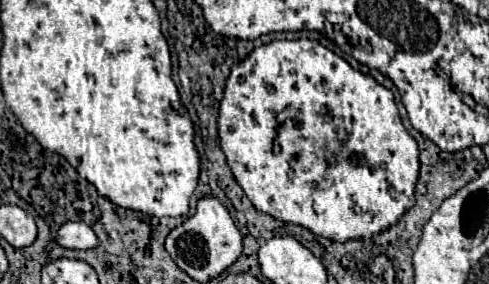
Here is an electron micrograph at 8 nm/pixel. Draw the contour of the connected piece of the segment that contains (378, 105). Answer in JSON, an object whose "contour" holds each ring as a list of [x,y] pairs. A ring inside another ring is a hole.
{"contour":[[[276,40],[270,42],[262,48],[256,48],[246,60],[242,60],[238,66],[232,68],[228,82],[226,82],[226,90],[224,90],[224,98],[220,102],[220,114],[218,114],[218,134],[220,134],[220,146],[226,154],[226,160],[232,168],[232,174],[236,178],[236,182],[242,186],[244,194],[250,198],[250,202],[260,210],[266,212],[270,216],[274,216],[276,220],[282,222],[292,222],[292,224],[300,224],[304,228],[308,228],[310,232],[314,232],[316,236],[324,236],[330,240],[338,240],[338,242],[346,242],[352,238],[370,238],[382,230],[386,230],[388,226],[396,224],[398,218],[410,208],[414,206],[414,186],[418,180],[418,144],[416,140],[406,132],[400,114],[398,114],[398,106],[394,102],[394,96],[390,90],[386,90],[384,86],[380,86],[374,78],[364,76],[362,72],[354,70],[344,58],[336,56],[332,50],[324,48],[322,44],[314,42],[314,40]],[[278,114],[286,114],[284,122],[278,124]],[[276,128],[278,128],[278,144],[280,144],[280,152],[274,154],[274,138],[276,138]]]}

